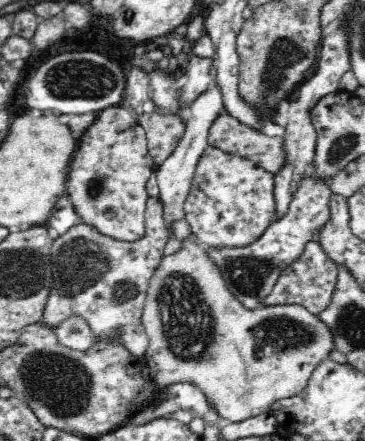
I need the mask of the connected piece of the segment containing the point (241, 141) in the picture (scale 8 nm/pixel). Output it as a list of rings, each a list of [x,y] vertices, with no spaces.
[[[221,114],[208,134],[209,145],[236,154],[258,164],[263,170],[276,173],[284,165],[282,138],[269,137],[241,123],[231,114]]]

